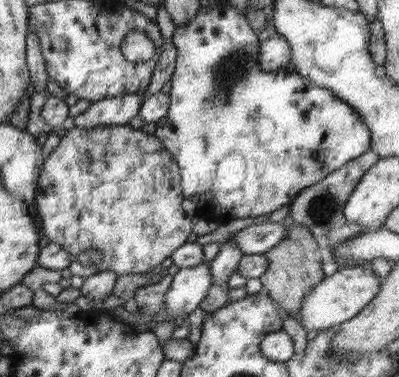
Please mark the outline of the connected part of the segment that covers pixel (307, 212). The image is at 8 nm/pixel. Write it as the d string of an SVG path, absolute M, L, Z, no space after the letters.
M371 150L363 153L361 157L343 165L341 169L334 170L333 173L327 175L323 180L315 183L313 186L303 189L301 193L290 203L289 215L303 225L310 228L314 235L319 238L322 234L327 236L327 232L341 222L345 215L343 215L343 208L349 195L353 192L356 184L359 184L361 177L373 166L378 160L379 155Z

